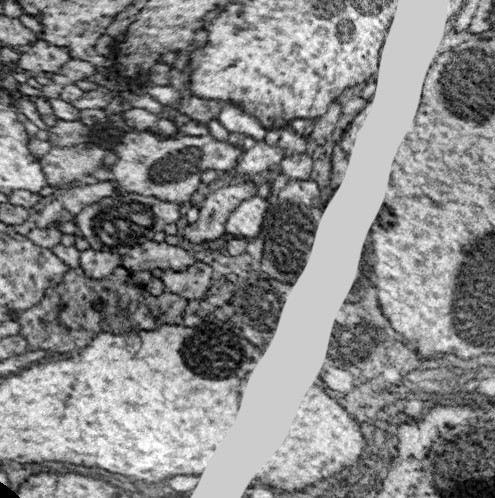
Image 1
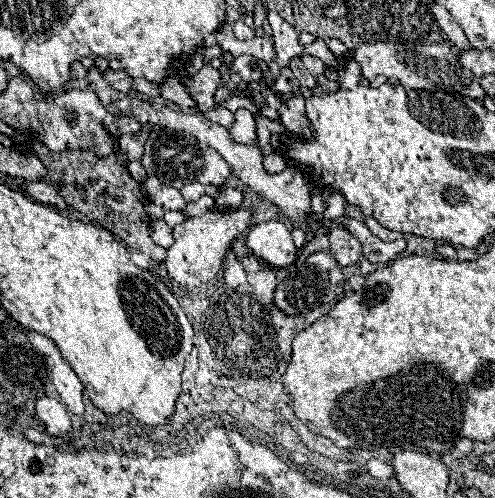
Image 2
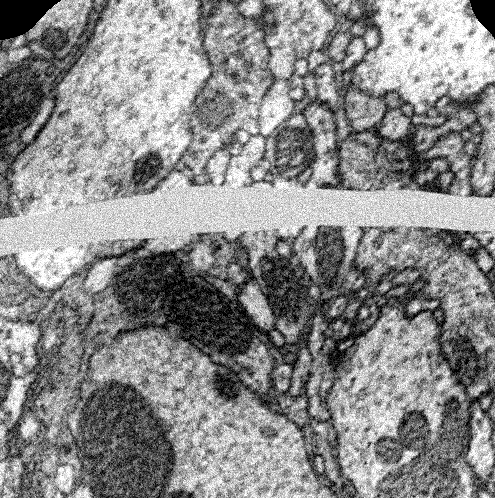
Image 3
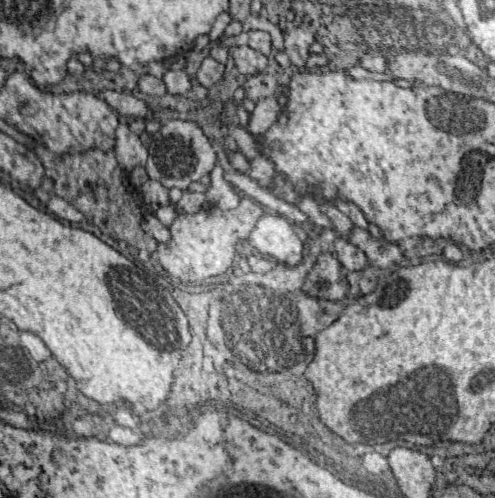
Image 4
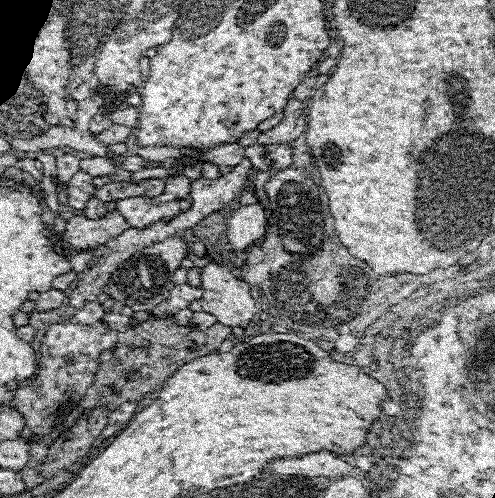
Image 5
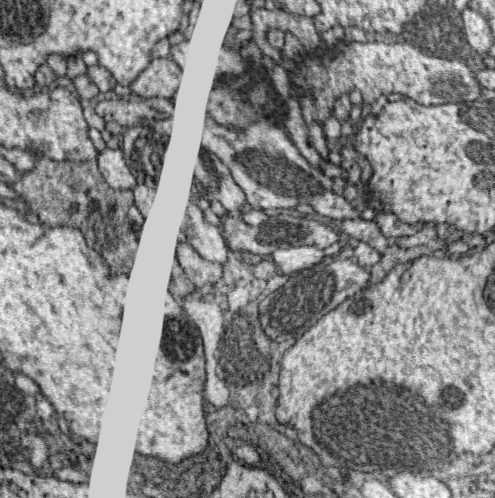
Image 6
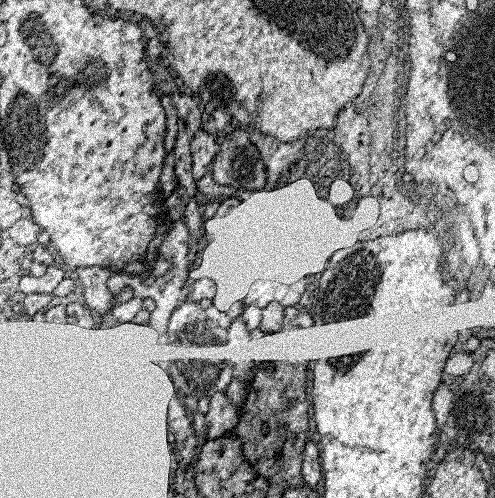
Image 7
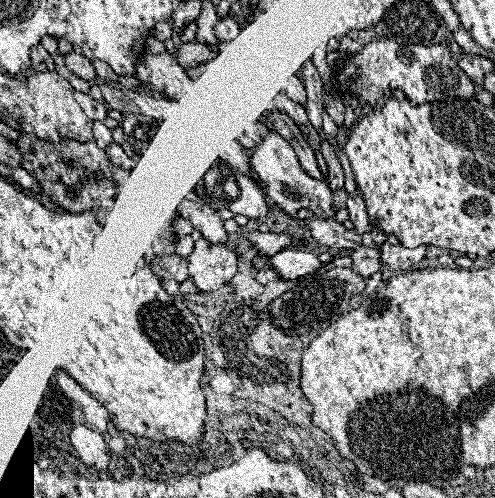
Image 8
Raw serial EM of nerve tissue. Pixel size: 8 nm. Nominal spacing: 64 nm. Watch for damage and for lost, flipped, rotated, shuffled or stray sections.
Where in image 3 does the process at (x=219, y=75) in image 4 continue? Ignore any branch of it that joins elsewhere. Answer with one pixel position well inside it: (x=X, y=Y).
(x=367, y=115)

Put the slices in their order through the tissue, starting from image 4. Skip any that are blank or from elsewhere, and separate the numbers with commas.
4, 7, 2, 5, 8, 1, 6, 3

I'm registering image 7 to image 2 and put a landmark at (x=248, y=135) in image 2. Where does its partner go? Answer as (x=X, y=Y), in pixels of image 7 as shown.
(x=143, y=298)

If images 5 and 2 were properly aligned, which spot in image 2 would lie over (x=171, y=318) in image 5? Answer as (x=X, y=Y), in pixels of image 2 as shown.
(x=147, y=200)

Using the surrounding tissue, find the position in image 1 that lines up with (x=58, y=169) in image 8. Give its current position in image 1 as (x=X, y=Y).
(x=59, y=322)

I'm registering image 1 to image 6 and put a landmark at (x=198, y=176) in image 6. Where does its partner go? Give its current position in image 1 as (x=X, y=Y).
(x=142, y=222)

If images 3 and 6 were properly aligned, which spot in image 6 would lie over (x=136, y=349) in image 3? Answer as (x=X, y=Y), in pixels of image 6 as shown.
(x=291, y=382)

